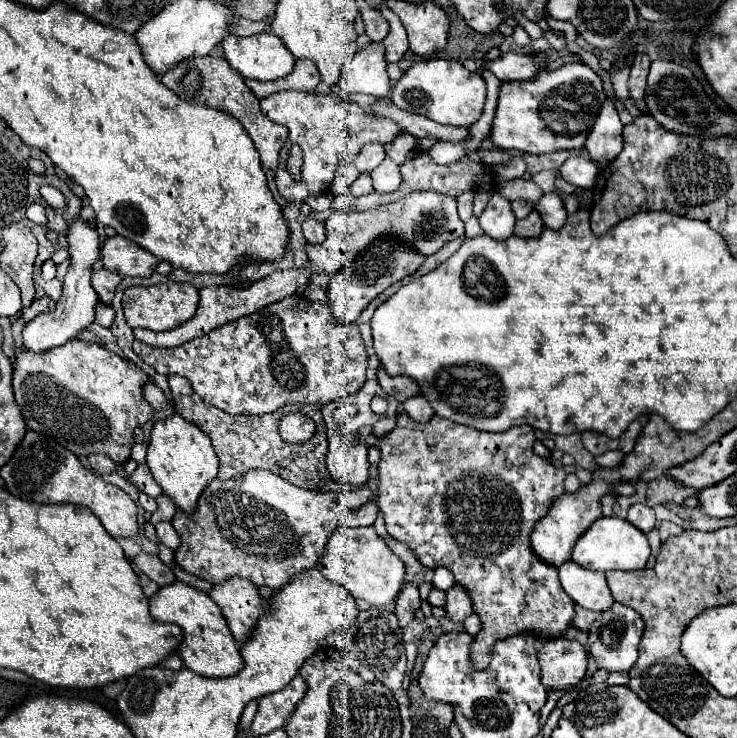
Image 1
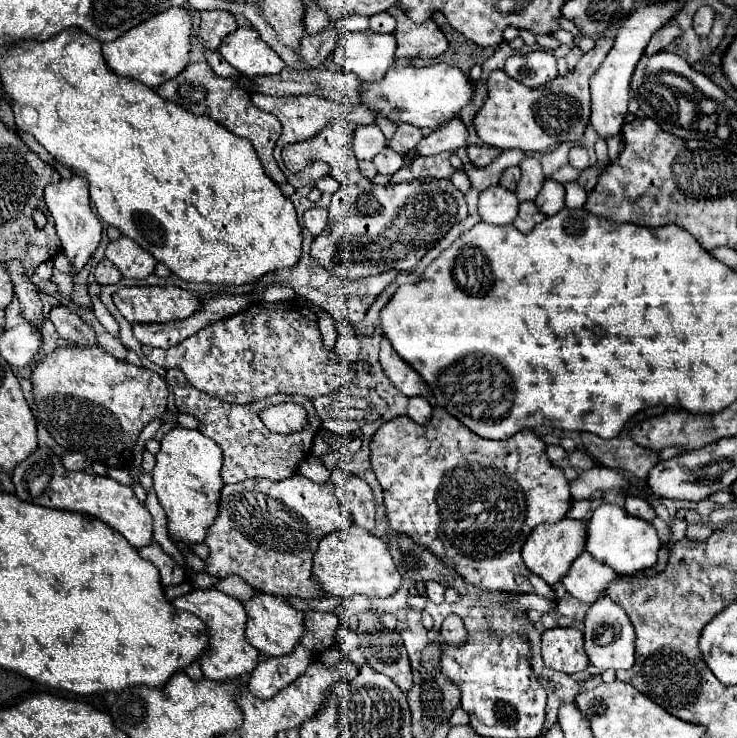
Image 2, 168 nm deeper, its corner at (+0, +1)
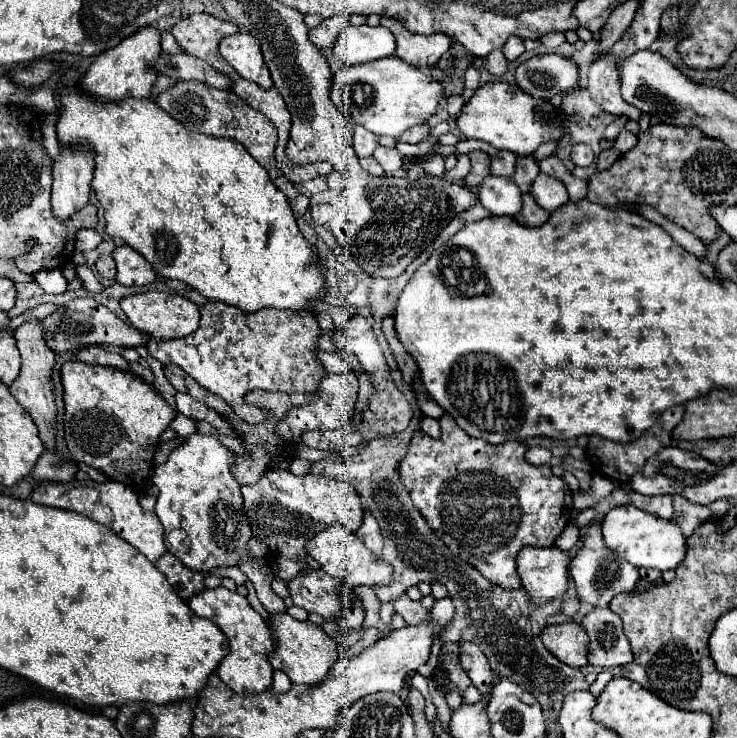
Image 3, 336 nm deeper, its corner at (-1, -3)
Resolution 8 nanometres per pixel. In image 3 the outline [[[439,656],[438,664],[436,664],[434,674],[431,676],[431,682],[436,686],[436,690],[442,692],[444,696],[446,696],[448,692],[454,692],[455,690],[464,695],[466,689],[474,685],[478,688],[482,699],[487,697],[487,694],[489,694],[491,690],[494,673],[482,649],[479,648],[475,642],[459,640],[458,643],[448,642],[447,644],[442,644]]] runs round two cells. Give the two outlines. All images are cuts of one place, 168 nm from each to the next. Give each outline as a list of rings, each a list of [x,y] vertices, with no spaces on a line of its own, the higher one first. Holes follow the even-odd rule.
[[[459,640],[458,647],[459,662],[470,677],[471,685],[478,688],[482,699],[486,698],[491,690],[494,673],[485,654],[475,642],[469,640]]]
[[[448,642],[442,644],[438,664],[432,674],[431,678],[436,686],[436,690],[442,692],[444,696],[448,692],[460,692],[464,695],[466,689],[471,686],[471,680],[466,671],[463,670],[459,662],[459,647],[457,642]]]

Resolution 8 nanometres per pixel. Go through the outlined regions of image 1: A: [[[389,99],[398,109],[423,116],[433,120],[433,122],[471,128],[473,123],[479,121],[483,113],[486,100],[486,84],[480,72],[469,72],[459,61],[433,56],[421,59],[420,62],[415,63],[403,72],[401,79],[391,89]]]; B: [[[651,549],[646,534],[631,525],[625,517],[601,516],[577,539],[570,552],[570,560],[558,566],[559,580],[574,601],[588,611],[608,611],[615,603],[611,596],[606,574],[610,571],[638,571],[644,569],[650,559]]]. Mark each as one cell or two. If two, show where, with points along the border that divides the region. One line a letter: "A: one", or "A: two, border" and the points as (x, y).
A: one
B: two, border (569, 561), (574, 561), (586, 569), (601, 571), (605, 574)

